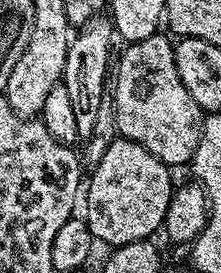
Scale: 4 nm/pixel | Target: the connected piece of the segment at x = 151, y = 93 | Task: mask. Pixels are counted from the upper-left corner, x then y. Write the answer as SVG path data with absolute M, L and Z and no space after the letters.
M160 32L122 48L123 55L117 58L119 67L113 70L118 133L141 144L141 148L157 156L157 160L161 160L168 168L186 167L197 152L205 111L197 104L197 100L193 100L193 96L189 96L185 84L181 84L181 76L177 76L172 39Z

